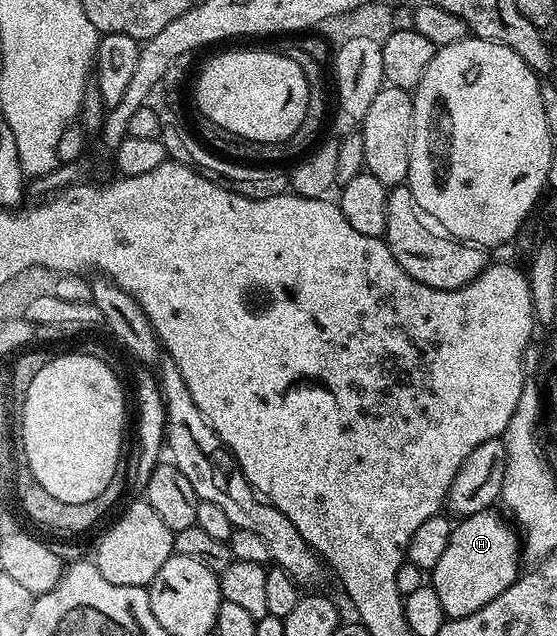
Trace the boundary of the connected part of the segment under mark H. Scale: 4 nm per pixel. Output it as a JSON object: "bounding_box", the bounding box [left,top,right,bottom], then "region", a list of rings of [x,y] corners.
{"bounding_box":[430,509,522,618],"region":[[[492,509],[461,517],[453,524],[450,543],[430,571],[430,584],[442,602],[445,618],[472,615],[517,581],[522,569],[522,541],[509,525]]]}

